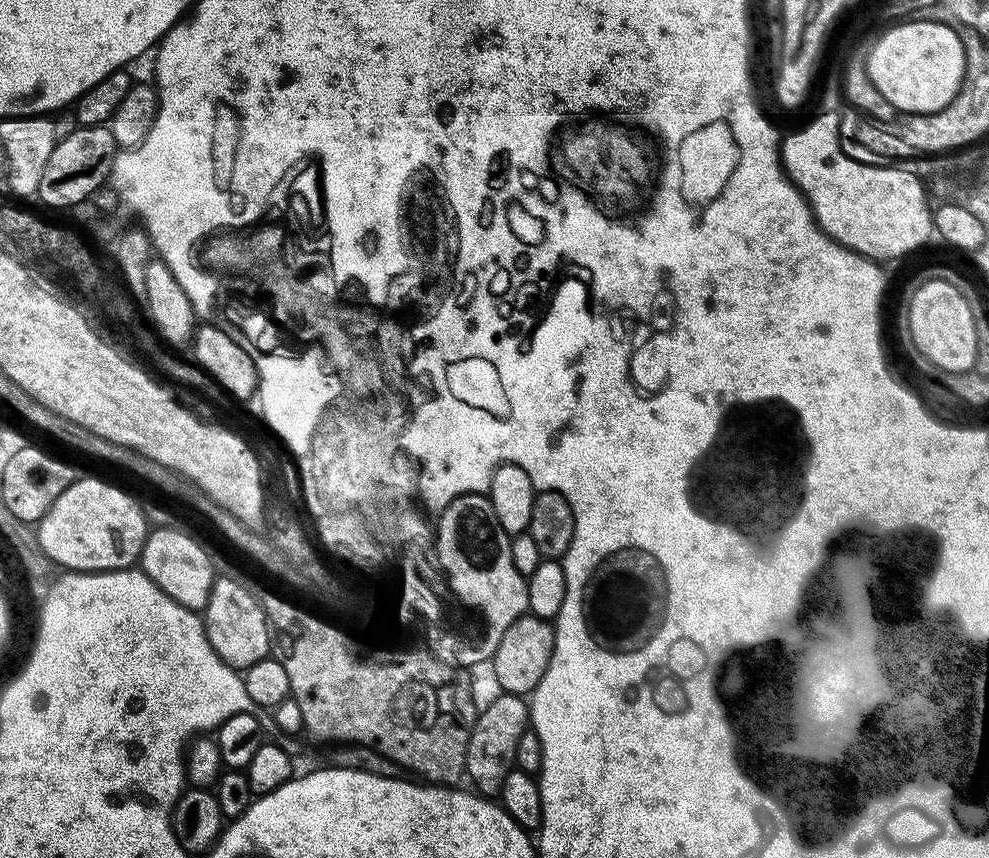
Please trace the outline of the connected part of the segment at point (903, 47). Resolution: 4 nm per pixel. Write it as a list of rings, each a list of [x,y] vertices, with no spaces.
[[[909,20],[909,24],[893,23],[889,32],[879,33],[876,45],[866,52],[868,77],[897,113],[937,112],[959,94],[964,84],[964,44],[955,28],[936,20]]]

